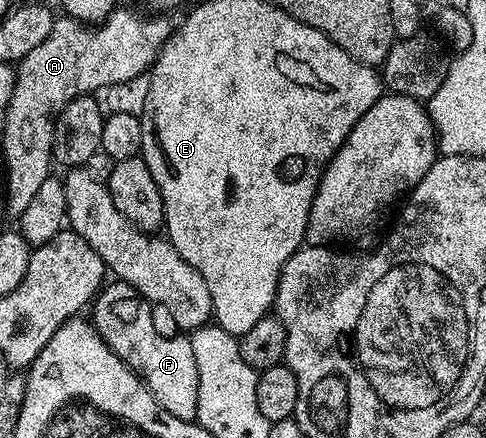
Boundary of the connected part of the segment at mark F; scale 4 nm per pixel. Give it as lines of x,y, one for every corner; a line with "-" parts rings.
112,280
101,289
91,307
90,321
102,340
135,372
170,416
196,422
198,412
198,364
194,360
191,337
163,338
156,331
153,307
130,284

